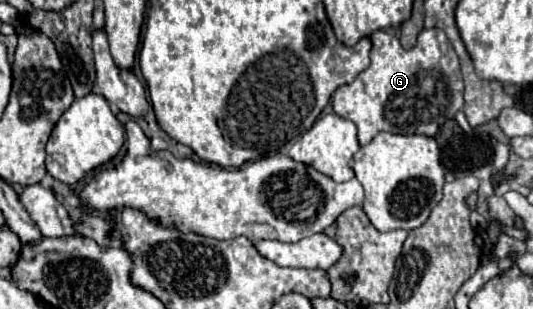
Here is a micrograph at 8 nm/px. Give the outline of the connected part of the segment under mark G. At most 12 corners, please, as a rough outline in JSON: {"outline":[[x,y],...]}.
{"outline":[[384,30],[370,66],[332,96],[378,132],[434,138],[462,110],[452,44],[422,30],[410,50]]}

